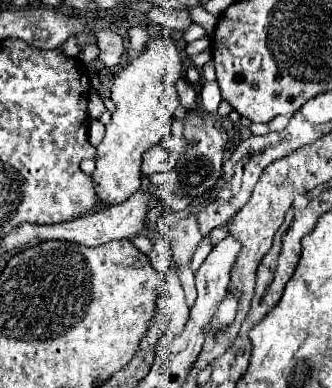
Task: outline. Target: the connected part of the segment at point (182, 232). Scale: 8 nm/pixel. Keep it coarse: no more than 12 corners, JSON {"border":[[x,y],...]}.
{"border":[[186,215],[172,231],[174,267],[188,265],[202,235],[196,215]]}

